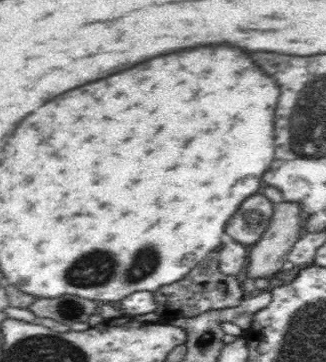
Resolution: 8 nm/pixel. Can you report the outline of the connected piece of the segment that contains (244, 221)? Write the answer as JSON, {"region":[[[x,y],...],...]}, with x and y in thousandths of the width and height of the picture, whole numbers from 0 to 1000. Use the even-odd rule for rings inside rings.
{"region":[[[804,530],[773,539],[696,616],[696,646],[752,677],[788,671],[822,624],[837,580],[840,561]]]}

